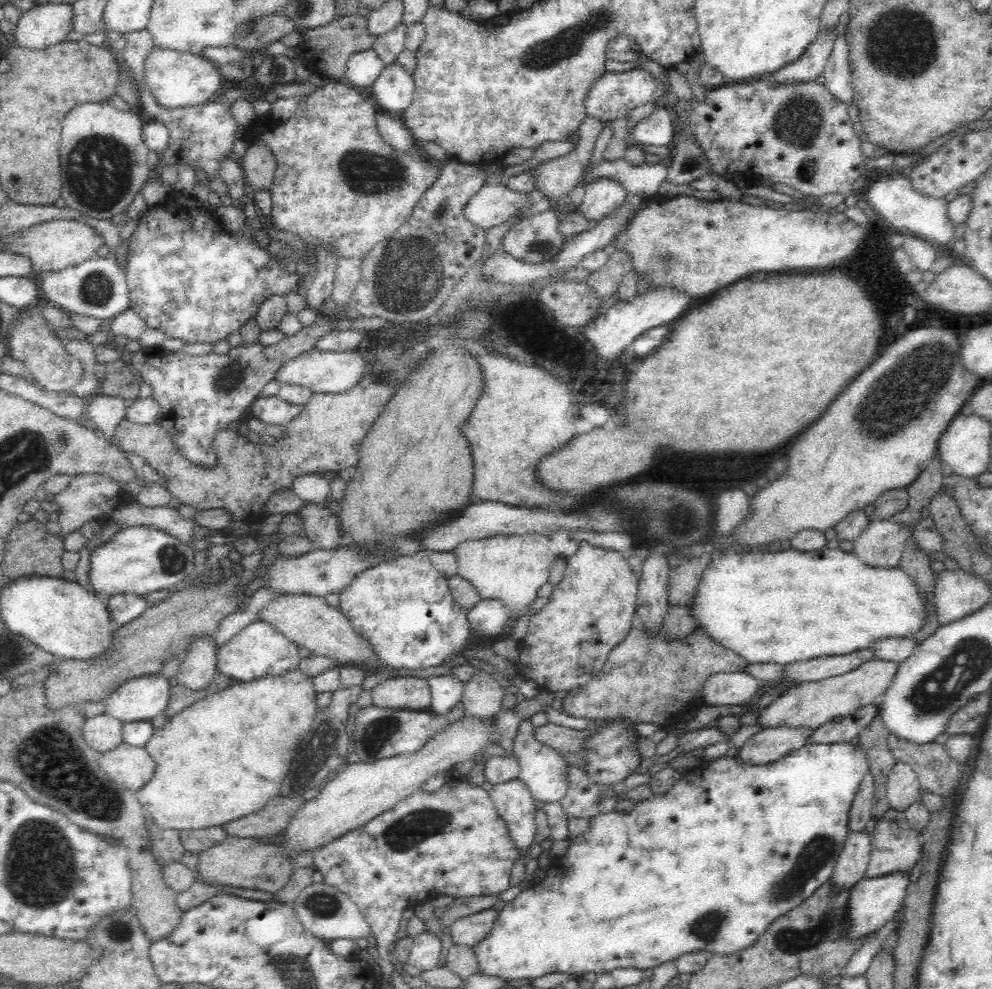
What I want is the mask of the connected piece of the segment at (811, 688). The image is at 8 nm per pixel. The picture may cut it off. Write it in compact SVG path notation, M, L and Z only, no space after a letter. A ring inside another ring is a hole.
M872 659L840 676L796 684L786 689L776 700L758 712L756 725L760 729L770 727L804 727L816 730L828 721L853 714L855 710L878 702L890 686L899 664L894 661Z

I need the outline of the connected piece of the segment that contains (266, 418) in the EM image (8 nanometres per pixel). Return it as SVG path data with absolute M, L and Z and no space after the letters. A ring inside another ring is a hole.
M278 396L258 397L252 406L254 419L264 422L264 424L283 425L294 420L304 409L304 405L296 406L287 404Z

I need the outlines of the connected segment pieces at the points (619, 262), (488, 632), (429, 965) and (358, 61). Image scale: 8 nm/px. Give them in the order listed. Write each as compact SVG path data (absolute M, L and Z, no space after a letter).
M609 250L609 259L602 269L595 270L588 276L589 287L603 300L601 307L606 307L608 297L617 295L618 287L624 276L632 270L632 259L624 251Z
M480 599L467 610L467 619L475 635L493 637L504 632L509 614L504 606L504 601Z
M423 931L417 935L407 962L418 970L425 971L438 967L438 960L442 956L442 940L430 931Z
M372 48L355 52L347 60L343 81L356 86L370 86L385 68L383 61Z

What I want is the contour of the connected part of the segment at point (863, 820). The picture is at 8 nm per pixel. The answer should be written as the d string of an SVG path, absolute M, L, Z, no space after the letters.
M869 771L868 774L864 776L858 793L855 794L849 814L848 832L858 832L866 829L866 824L868 824L872 818L874 790L875 781Z

